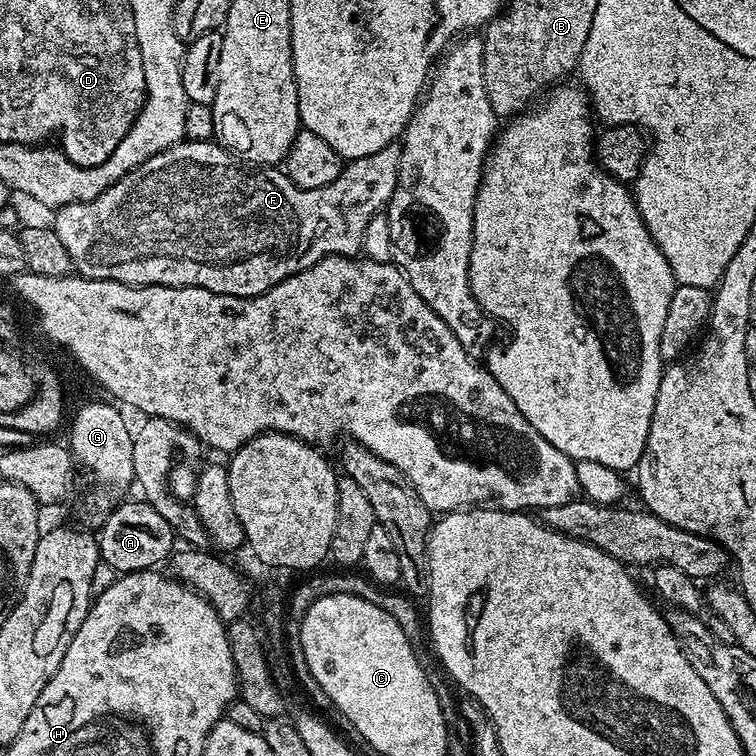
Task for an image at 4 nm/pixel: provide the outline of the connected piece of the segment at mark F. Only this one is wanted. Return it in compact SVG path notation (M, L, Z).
M187 138L179 144L172 145L161 153L154 154L146 162L142 162L134 170L127 172L114 186L107 188L98 198L90 202L78 202L68 204L64 208L55 209L54 227L58 238L62 238L62 246L66 246L66 254L70 254L73 269L79 275L91 280L113 280L123 284L157 284L158 286L170 286L171 288L205 288L218 294L227 296L260 296L266 290L278 286L286 278L298 274L307 268L315 268L318 261L328 256L355 257L365 247L364 231L372 224L376 211L383 209L394 194L394 186L398 182L398 170L400 169L399 143L387 144L378 154L366 154L366 158L349 160L343 170L330 182L330 186L322 186L318 190L302 190L290 182L287 172L276 166L256 166L249 170L234 162L234 157L227 148L212 140L196 141Z

